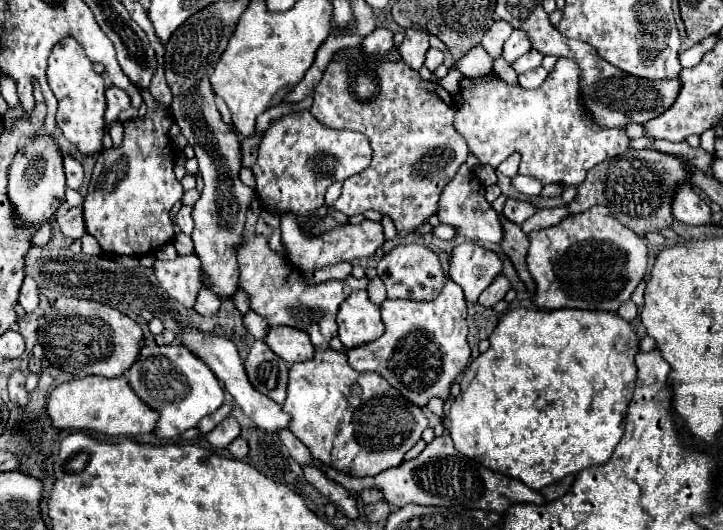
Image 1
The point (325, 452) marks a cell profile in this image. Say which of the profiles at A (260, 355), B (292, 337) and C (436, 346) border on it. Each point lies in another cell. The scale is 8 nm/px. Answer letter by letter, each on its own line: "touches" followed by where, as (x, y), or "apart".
A: touches (287, 384)
B: touches (305, 360)
C: touches (383, 378)

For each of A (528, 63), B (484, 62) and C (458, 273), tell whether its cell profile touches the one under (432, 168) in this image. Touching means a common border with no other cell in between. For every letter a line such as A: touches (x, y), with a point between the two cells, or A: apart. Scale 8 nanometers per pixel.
A: apart
B: apart
C: apart

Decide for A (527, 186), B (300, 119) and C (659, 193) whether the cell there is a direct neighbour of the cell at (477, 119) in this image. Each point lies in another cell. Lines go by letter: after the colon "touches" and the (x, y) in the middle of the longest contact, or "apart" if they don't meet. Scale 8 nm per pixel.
A: touches (532, 176)
B: apart
C: touches (601, 162)

